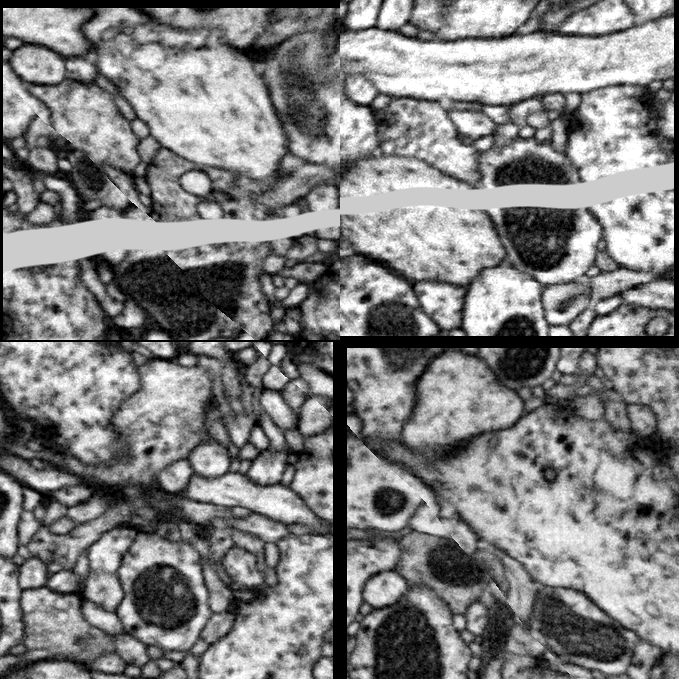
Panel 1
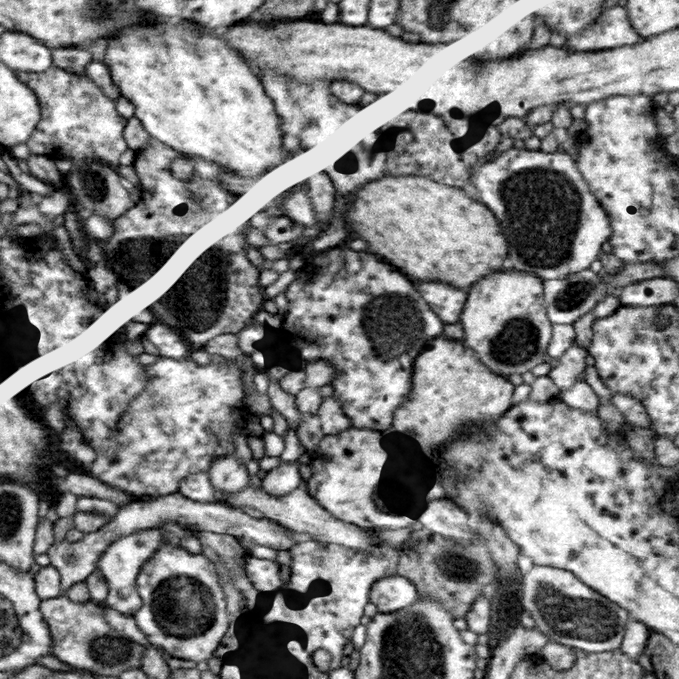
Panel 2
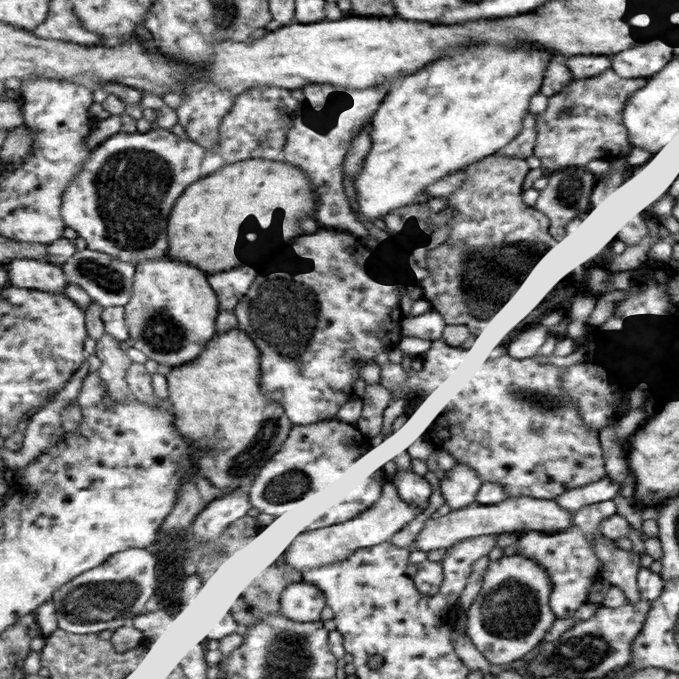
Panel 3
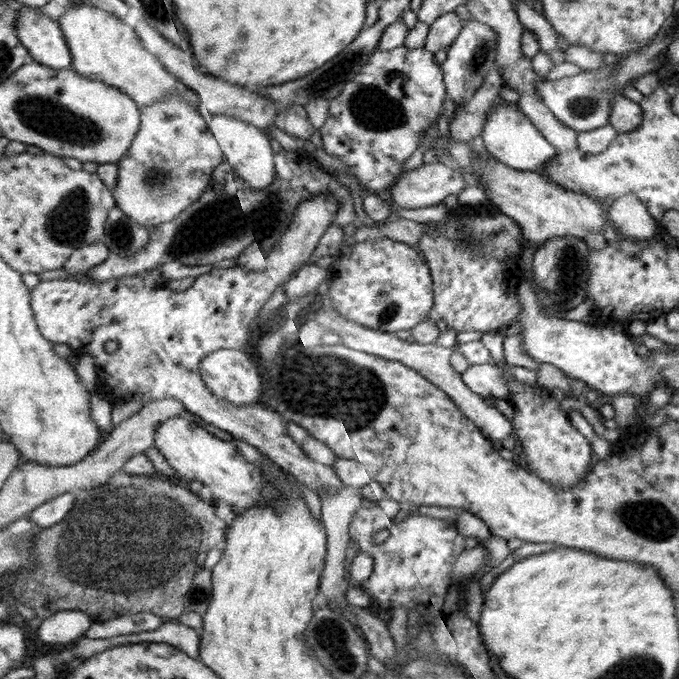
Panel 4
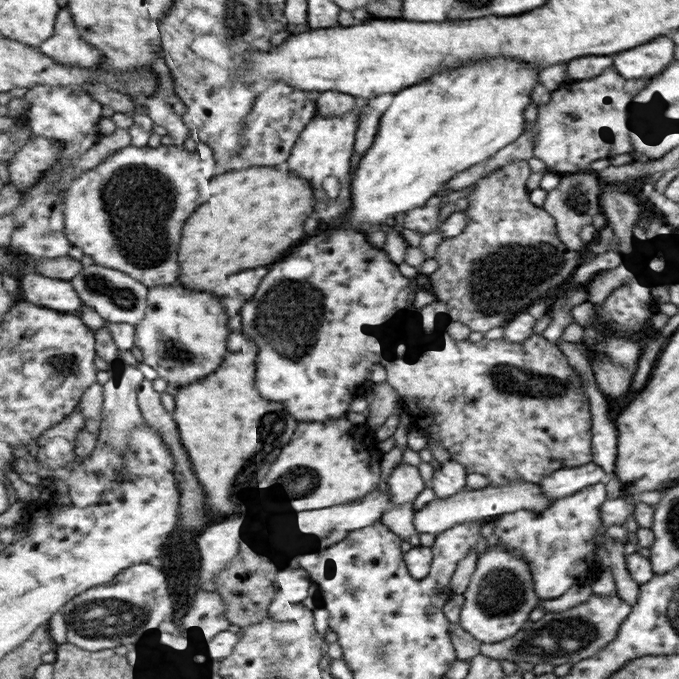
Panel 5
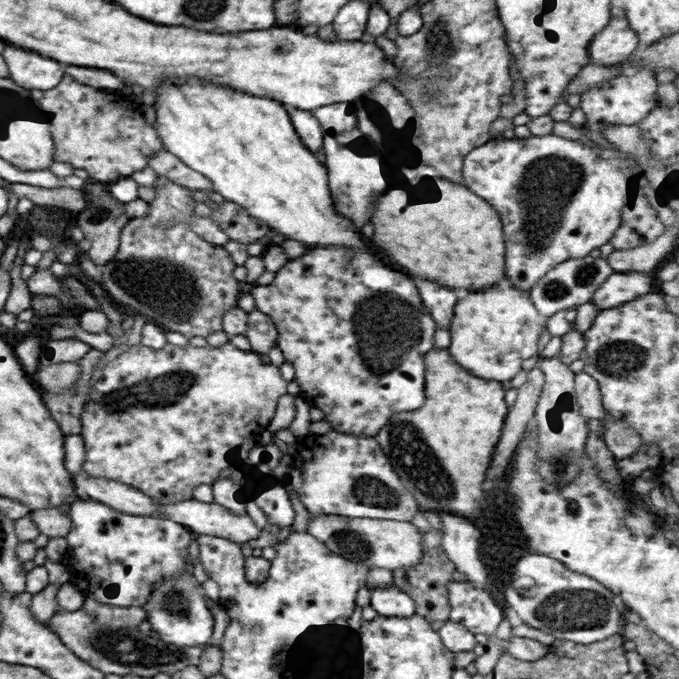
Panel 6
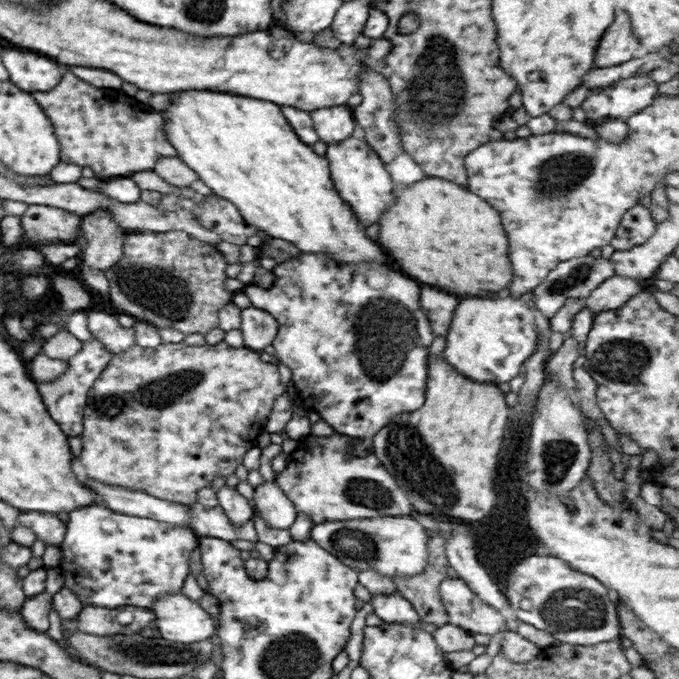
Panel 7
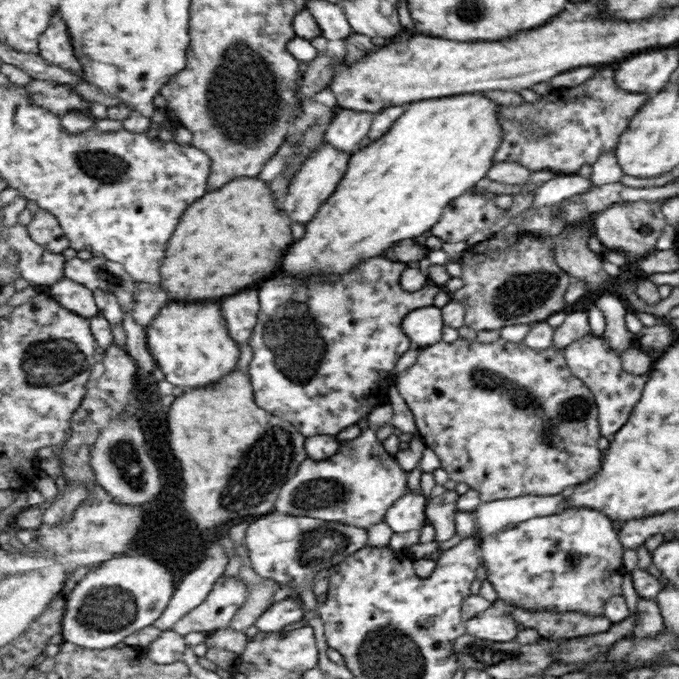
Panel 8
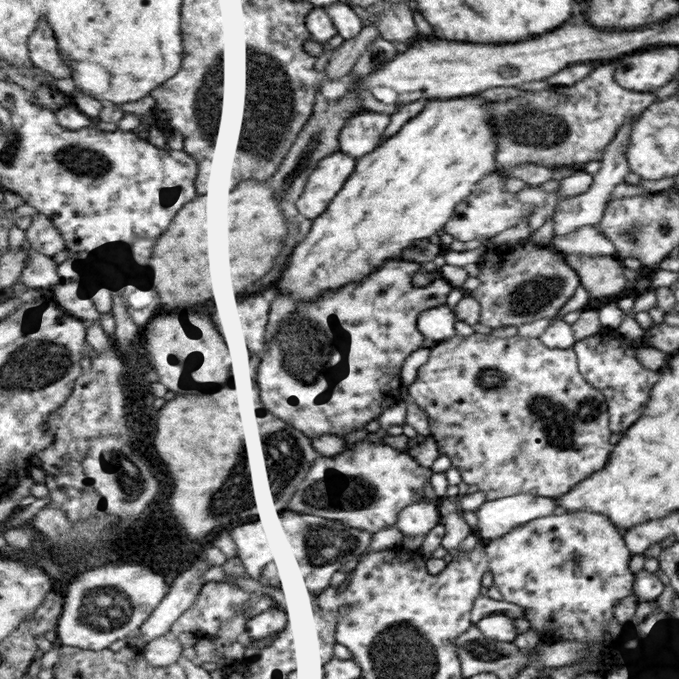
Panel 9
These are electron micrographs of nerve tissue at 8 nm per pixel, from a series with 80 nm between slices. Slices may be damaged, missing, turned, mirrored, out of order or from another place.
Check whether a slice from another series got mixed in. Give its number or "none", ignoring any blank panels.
4

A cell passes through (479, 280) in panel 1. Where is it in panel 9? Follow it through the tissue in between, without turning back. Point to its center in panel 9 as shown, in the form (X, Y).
(186, 347)

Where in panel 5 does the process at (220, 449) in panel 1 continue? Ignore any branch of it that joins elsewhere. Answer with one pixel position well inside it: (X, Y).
(449, 479)

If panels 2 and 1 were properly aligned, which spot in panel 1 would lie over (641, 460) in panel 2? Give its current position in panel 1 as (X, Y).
(649, 476)

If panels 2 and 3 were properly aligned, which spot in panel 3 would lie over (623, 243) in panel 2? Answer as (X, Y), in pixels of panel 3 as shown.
(55, 225)

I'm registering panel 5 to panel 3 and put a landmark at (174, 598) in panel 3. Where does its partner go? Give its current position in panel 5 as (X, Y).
(186, 617)

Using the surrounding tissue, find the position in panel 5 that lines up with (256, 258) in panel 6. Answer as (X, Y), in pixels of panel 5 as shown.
(420, 249)

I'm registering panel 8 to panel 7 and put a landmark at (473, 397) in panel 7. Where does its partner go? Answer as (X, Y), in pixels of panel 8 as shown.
(205, 397)

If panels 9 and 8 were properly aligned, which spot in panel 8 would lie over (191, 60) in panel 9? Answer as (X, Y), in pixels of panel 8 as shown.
(201, 59)

